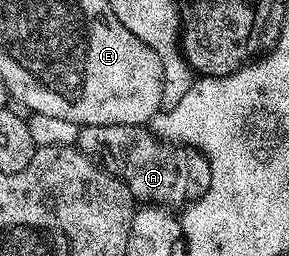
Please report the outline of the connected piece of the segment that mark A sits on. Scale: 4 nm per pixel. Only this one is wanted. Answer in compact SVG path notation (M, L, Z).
M116 124L103 126L92 133L94 142L101 144L100 163L128 186L129 192L138 205L170 206L169 204L181 203L184 205L186 203L185 176L181 173L176 158L169 153L170 145L158 139L145 126L136 129L137 140L133 140L129 132L132 132L130 125Z

